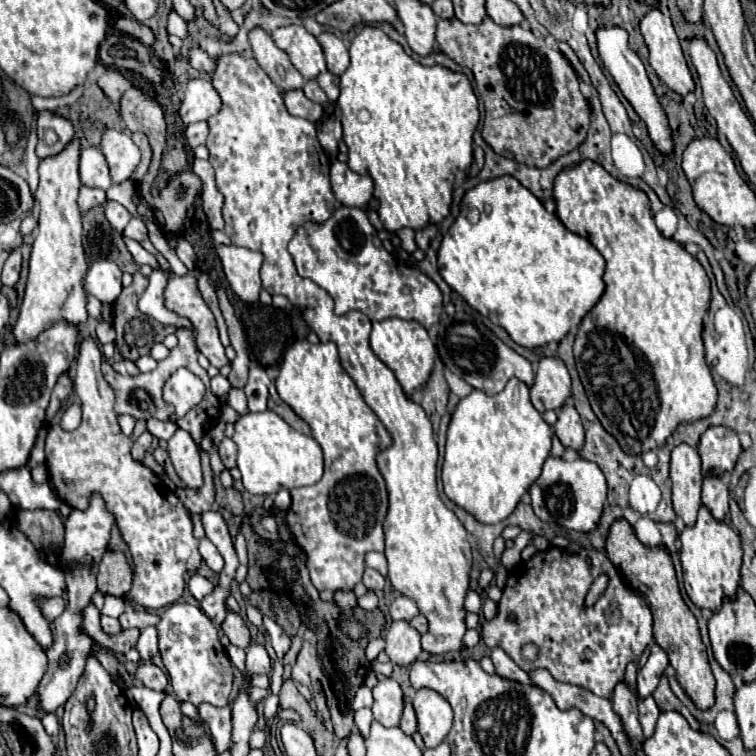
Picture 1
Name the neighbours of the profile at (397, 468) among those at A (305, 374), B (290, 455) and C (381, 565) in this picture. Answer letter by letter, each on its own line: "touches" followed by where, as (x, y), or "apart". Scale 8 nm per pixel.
A: touches (383, 425)
B: apart
C: touches (387, 563)

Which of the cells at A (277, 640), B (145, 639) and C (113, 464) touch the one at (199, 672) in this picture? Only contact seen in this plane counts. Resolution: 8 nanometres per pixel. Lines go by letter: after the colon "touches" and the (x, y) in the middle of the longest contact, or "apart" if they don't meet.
A: apart
B: touches (157, 639)
C: touches (168, 605)

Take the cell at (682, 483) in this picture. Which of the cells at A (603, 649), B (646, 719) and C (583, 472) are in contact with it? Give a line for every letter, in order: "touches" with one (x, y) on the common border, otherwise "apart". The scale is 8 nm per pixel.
A: apart
B: apart
C: apart

